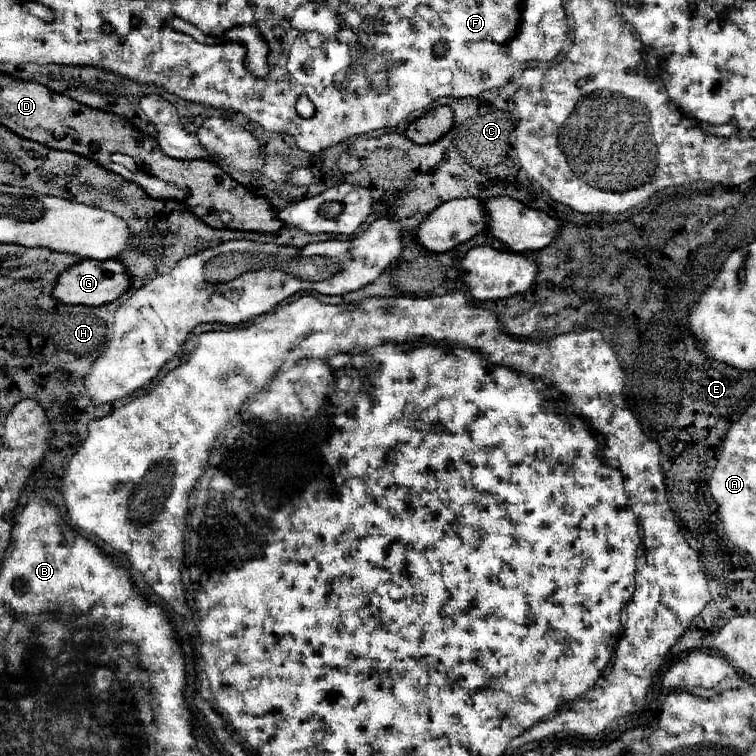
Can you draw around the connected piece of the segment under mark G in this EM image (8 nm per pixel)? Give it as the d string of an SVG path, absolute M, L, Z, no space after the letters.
M80 260L70 270L64 270L54 286L54 298L64 304L82 304L82 306L104 306L114 302L130 288L130 274L120 260Z

